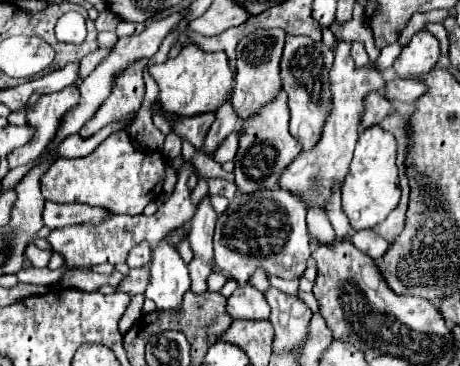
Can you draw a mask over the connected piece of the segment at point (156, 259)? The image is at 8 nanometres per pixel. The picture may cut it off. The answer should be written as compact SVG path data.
M181 226L171 230L159 244L151 250L149 262L149 284L145 296L155 302L157 310L175 310L183 294L189 290L189 272L187 264L177 252L177 244L189 238L189 228Z

